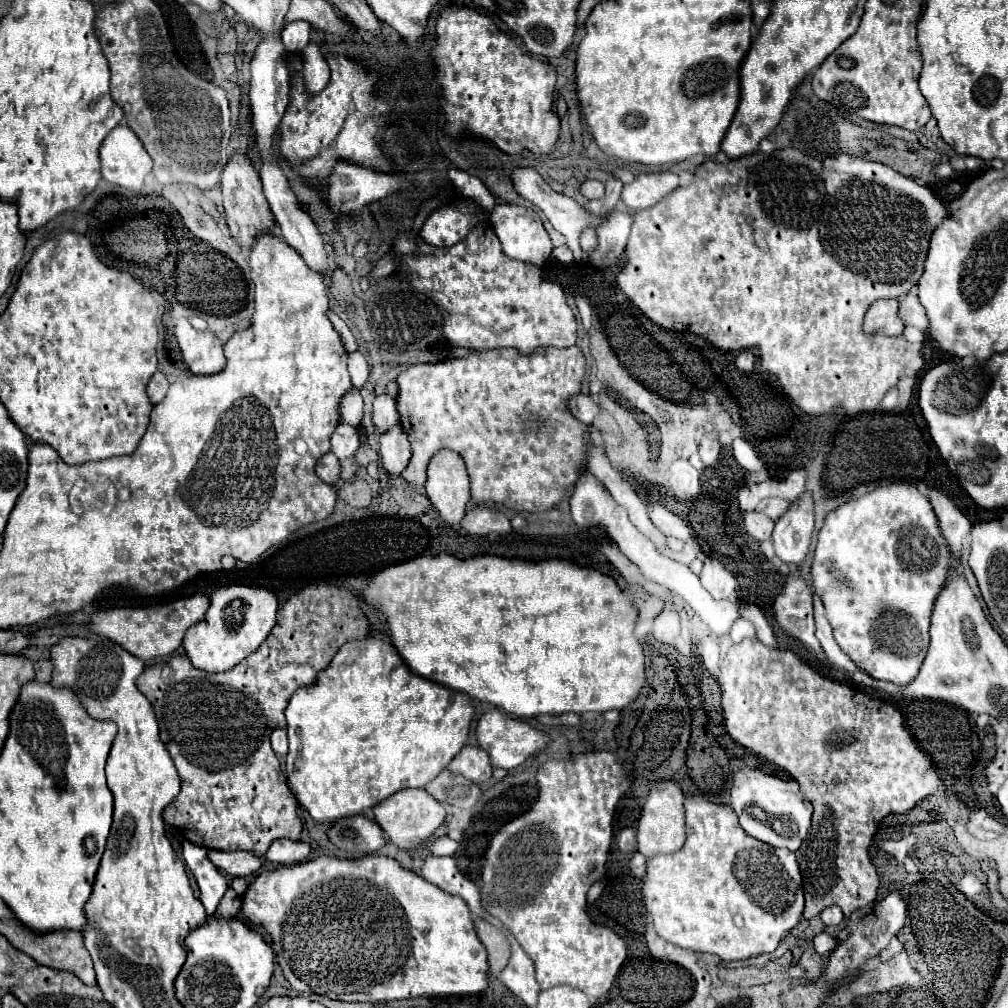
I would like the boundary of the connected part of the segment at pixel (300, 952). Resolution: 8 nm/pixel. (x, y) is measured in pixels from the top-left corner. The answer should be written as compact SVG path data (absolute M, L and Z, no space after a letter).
M362 855L358 859L336 859L336 857L316 857L306 863L298 865L286 865L262 871L254 883L248 887L248 891L242 897L242 915L256 923L258 927L266 929L272 939L272 949L276 955L278 965L282 967L284 977L292 985L292 989L300 993L316 993L326 995L328 999L338 1001L392 1001L392 999L412 999L412 997L438 997L438 995L476 995L488 987L488 953L484 945L480 945L476 927L470 919L468 905L464 899L448 895L446 891L440 891L440 887L428 883L424 877L402 869L398 861L390 857L380 855Z

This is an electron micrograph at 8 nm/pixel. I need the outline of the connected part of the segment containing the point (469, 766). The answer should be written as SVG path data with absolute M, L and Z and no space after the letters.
M466 745L448 765L452 773L462 775L464 779L482 785L488 783L492 777L492 765L488 759L488 753L484 753L480 747Z

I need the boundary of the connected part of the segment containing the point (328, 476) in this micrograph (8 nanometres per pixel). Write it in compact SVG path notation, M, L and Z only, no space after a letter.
M326 453L316 465L316 473L324 483L334 485L340 479L340 461L338 461L338 457L332 455L332 453Z

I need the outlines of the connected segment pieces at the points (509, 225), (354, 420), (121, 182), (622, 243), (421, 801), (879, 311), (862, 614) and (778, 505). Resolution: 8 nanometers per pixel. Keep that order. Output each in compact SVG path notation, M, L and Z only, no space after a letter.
M496 205L494 211L490 213L490 225L496 233L496 237L502 243L502 251L510 257L510 259L518 259L524 263L534 263L534 265L542 265L550 253L552 253L552 245L550 245L550 237L538 217L536 211L520 207L520 205Z
M350 389L342 397L340 415L342 415L342 423L350 423L354 427L360 425L360 421L362 421L362 397L360 397L358 389Z
M118 125L114 131L110 131L110 135L104 139L100 147L100 161L102 161L102 177L108 183L128 191L140 191L146 175L152 171L150 155L144 151L144 145L128 125Z
M612 211L608 215L608 221L602 223L596 229L596 233L598 233L598 249L594 253L590 253L590 259L598 267L612 265L612 263L616 263L620 259L620 255L624 253L632 223L634 223L634 217L630 213Z
M404 789L400 793L390 795L388 799L380 801L374 807L374 815L376 815L378 825L386 831L386 835L390 837L390 841L394 845L398 845L400 849L412 849L418 843L422 843L424 839L428 839L442 825L446 811L424 789Z
M898 299L874 301L864 317L864 331L868 335L902 335L904 321L898 315Z
M898 481L898 483L878 485L870 493L866 493L866 495L862 495L858 499L846 501L844 505L840 505L836 511L832 511L826 517L824 527L818 533L818 545L816 545L814 563L812 563L812 585L814 585L814 591L822 597L822 603L826 607L826 619L830 621L830 625L834 629L836 643L854 661L854 665L860 671L864 671L870 677L874 677L874 679L890 681L894 685L908 685L918 675L920 665L922 665L922 661L926 657L926 651L928 651L928 645L930 645L928 629L930 629L930 615L932 615L932 609L934 609L934 601L936 601L938 593L942 591L942 587L946 585L948 575L954 571L954 567L956 567L956 559L954 559L954 555L950 551L948 541L944 541L944 535L940 531L940 525L938 525L938 519L936 519L936 513L932 509L932 505L930 505L930 499L924 493L920 493L914 485Z
M764 499L758 505L758 511L768 513L772 519L778 519L786 509L788 509L788 501L784 501L784 499Z

